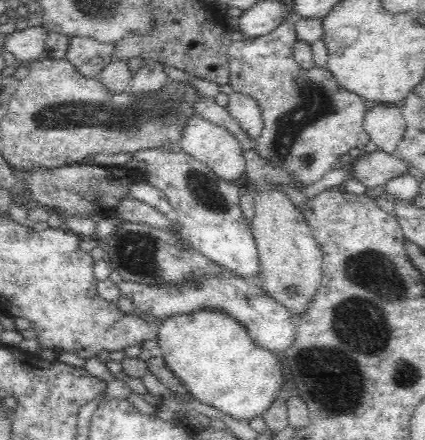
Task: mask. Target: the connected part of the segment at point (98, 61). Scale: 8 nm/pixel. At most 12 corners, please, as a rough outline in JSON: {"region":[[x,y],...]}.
{"region":[[71,36],[63,60],[84,78],[111,62],[116,44]]}

